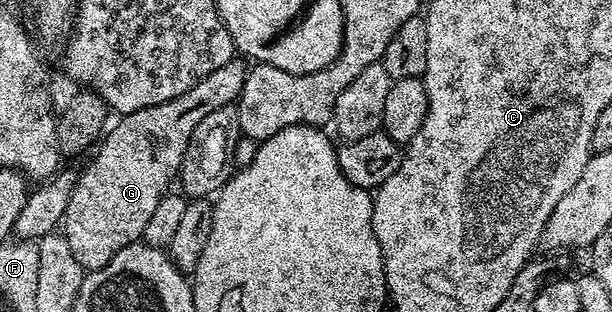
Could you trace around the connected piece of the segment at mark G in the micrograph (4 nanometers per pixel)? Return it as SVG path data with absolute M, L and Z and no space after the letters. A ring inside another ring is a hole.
M233 58L226 66L218 66L214 74L206 74L206 78L186 90L186 94L178 94L178 98L170 98L170 102L158 106L146 106L146 110L134 110L129 116L120 116L117 124L115 121L107 129L95 149L96 157L76 177L62 221L62 235L70 242L74 258L78 258L85 270L106 266L114 254L143 237L147 220L177 179L190 134L194 134L198 122L202 122L210 110L239 101L248 69L243 59Z

